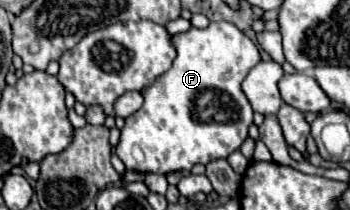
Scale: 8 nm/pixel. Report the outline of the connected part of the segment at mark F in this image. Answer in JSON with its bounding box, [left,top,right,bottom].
[115,21,261,175]

